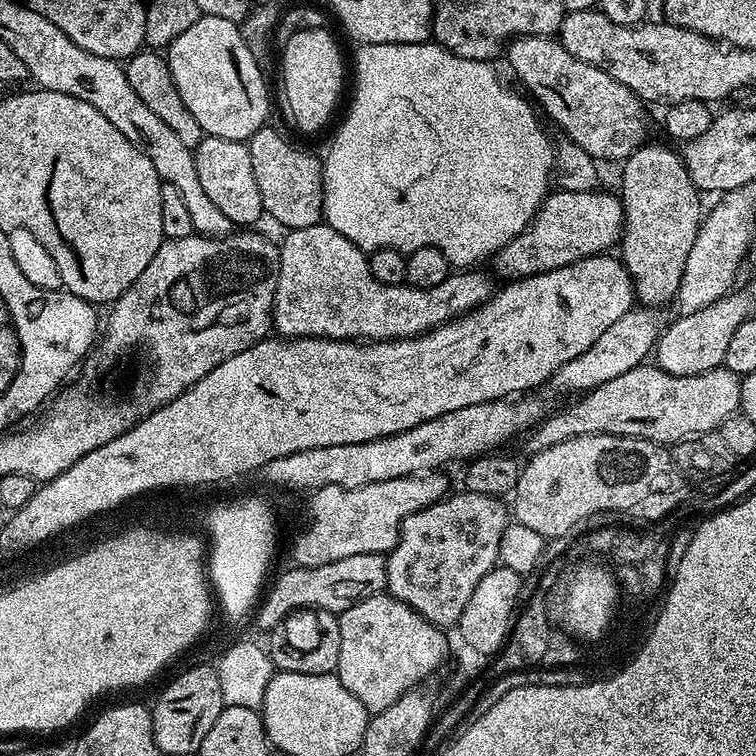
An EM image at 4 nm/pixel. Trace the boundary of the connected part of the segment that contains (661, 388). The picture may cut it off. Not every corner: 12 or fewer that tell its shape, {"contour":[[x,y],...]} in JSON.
{"contour":[[645,362],[523,437],[586,434],[673,446],[737,415],[740,377]]}

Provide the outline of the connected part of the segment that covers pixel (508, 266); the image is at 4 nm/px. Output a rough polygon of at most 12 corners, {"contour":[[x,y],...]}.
{"contour":[[549,191],[494,257],[537,276],[617,247],[619,195]]}

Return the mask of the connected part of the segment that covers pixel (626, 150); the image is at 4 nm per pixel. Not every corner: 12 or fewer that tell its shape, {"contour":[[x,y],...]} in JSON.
{"contour":[[551,36],[506,48],[527,95],[598,162],[649,139],[645,101]]}

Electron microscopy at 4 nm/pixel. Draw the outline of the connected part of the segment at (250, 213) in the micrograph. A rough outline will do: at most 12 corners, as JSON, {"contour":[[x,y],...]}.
{"contour":[[205,135],[198,182],[234,226],[265,215],[247,143]]}

